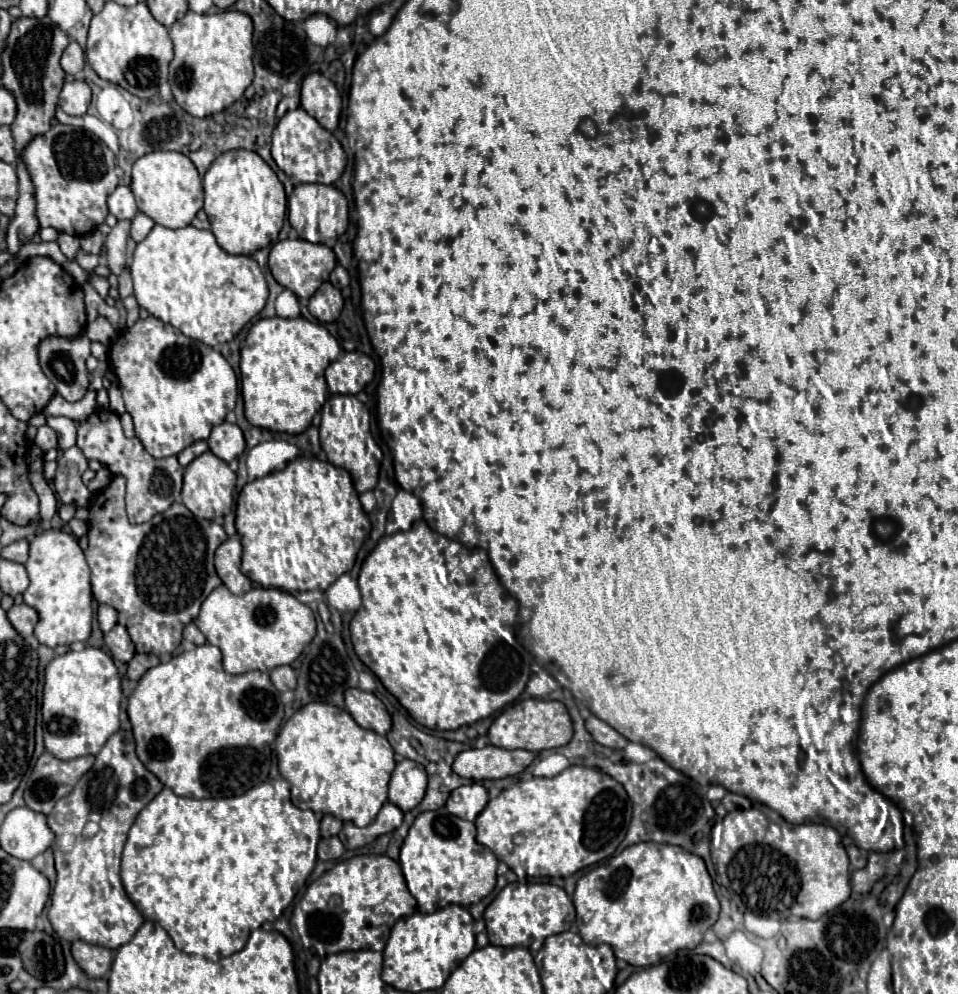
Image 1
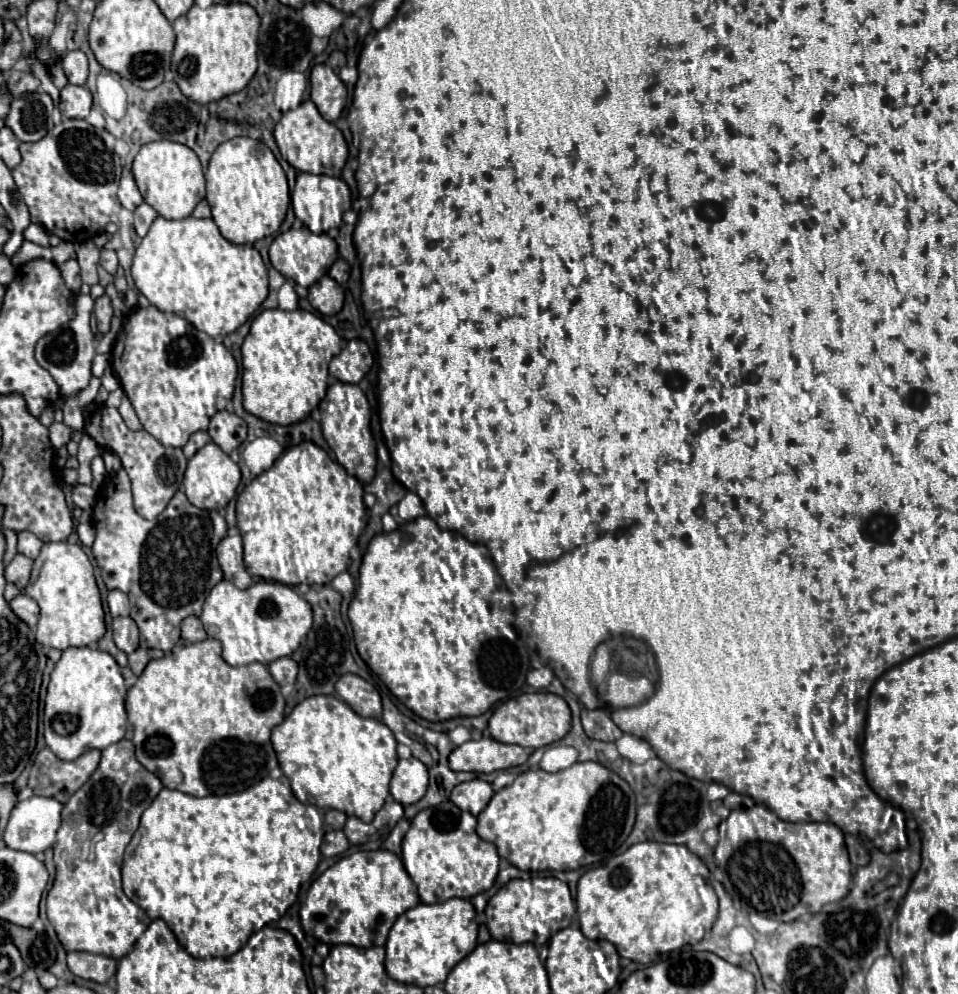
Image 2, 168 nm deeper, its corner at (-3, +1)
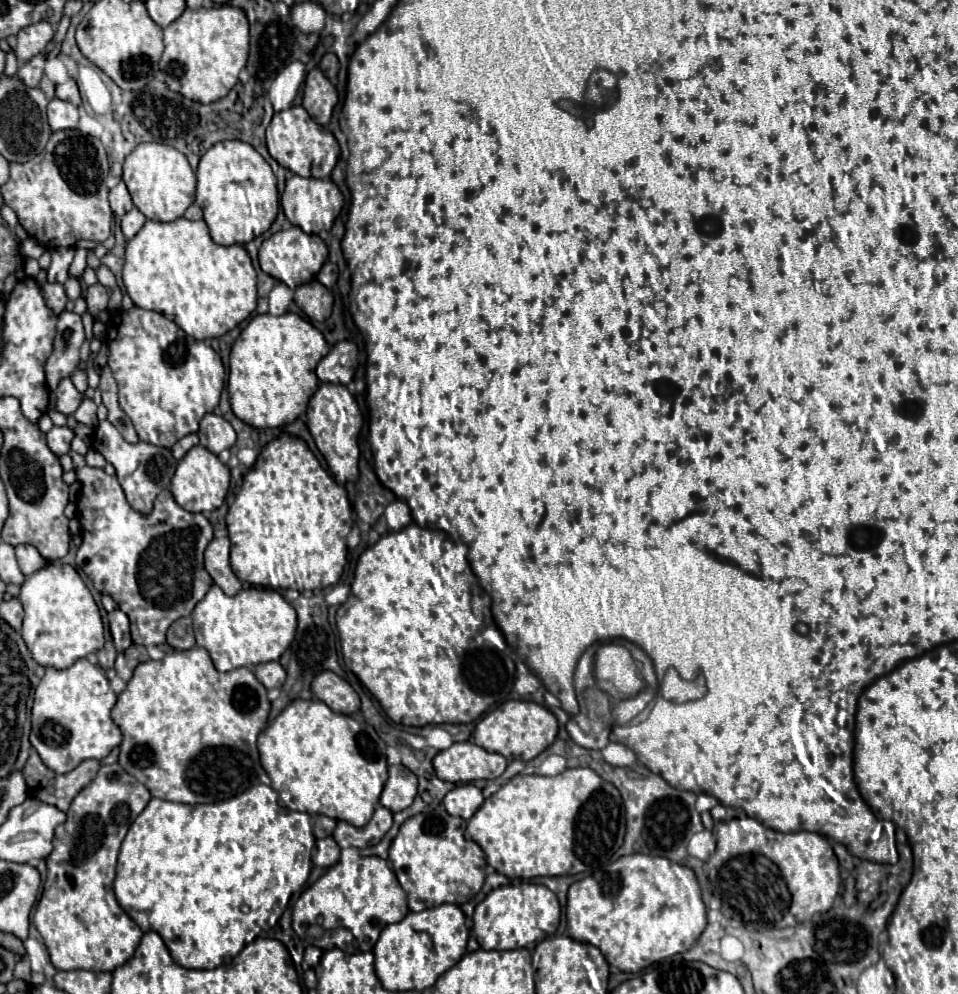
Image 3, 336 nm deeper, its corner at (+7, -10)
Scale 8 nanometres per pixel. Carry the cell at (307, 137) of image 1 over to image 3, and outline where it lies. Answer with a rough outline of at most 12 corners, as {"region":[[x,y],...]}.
{"region":[[302,106],[276,112],[270,156],[304,178],[330,178],[338,142]]}

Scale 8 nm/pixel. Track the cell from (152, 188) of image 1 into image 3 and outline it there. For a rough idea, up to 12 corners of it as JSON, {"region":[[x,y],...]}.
{"region":[[142,142],[122,180],[150,220],[194,202],[196,174],[172,146]]}

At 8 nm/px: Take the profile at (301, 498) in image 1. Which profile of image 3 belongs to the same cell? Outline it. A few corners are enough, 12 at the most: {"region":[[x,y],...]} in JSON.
{"region":[[302,438],[260,450],[228,508],[242,582],[340,580],[348,492]]}

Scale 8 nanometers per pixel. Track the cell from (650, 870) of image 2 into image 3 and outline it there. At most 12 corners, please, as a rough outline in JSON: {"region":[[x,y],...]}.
{"region":[[630,854],[574,882],[574,940],[636,974],[706,928],[696,874]]}

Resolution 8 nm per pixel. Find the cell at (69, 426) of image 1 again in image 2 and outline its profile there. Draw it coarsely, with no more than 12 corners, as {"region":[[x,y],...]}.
{"region":[[100,377],[68,397],[64,403],[64,423],[72,433],[84,427],[82,407],[98,395]]}

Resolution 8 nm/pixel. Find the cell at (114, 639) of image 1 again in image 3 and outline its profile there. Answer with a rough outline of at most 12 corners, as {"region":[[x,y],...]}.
{"region":[[116,608],[108,614],[110,632],[118,652],[130,640],[128,616]]}

